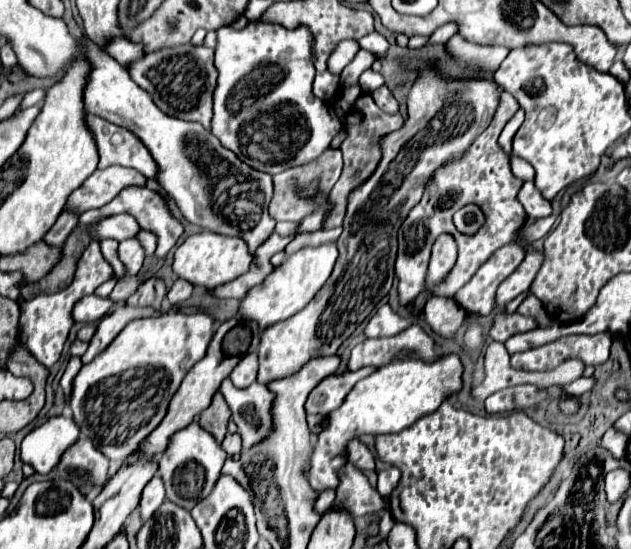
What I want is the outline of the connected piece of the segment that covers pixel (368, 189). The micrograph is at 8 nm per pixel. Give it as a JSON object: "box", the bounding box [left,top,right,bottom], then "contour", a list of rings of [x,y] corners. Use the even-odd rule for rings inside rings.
{"box":[258,72,502,384],"contour":[[[424,72],[412,84],[410,94],[408,94],[408,118],[406,118],[402,130],[396,130],[394,134],[386,134],[378,140],[378,146],[382,150],[382,158],[380,158],[378,168],[364,184],[354,188],[348,196],[348,210],[344,216],[344,232],[338,238],[340,256],[336,260],[332,276],[322,286],[322,290],[318,290],[318,294],[308,302],[306,308],[302,308],[298,314],[290,316],[284,322],[272,324],[270,328],[266,328],[262,332],[260,350],[258,350],[258,358],[260,358],[258,382],[270,384],[272,380],[294,374],[314,356],[336,354],[338,346],[372,312],[372,308],[382,300],[382,296],[386,296],[390,292],[390,286],[394,280],[394,270],[392,270],[394,260],[390,258],[392,256],[390,250],[392,250],[392,240],[394,240],[394,246],[398,246],[398,242],[396,242],[398,228],[406,220],[412,206],[420,202],[424,188],[426,188],[426,182],[430,182],[430,178],[434,178],[436,170],[442,168],[446,162],[452,162],[452,160],[460,158],[462,154],[466,154],[466,150],[472,146],[472,142],[478,138],[478,134],[482,134],[488,128],[488,124],[496,112],[500,92],[502,92],[502,88],[494,80],[446,82],[446,80],[438,78],[434,72]]]}

